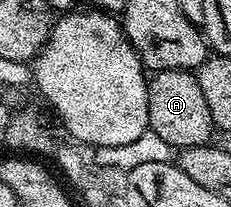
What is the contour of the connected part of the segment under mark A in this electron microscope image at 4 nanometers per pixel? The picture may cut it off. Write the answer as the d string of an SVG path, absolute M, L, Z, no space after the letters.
M161 69L151 74L148 83L148 128L176 151L209 144L214 126L210 106L198 87L195 72L187 69Z

